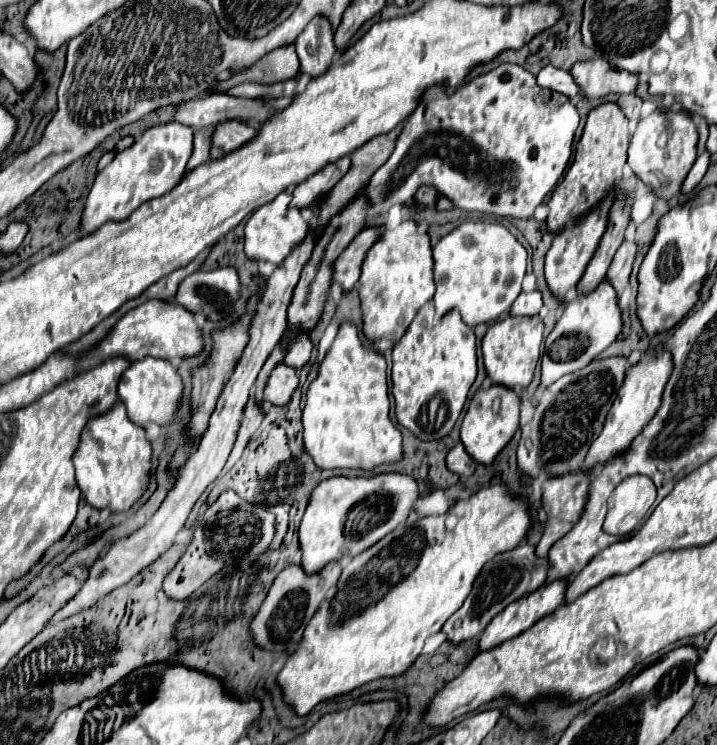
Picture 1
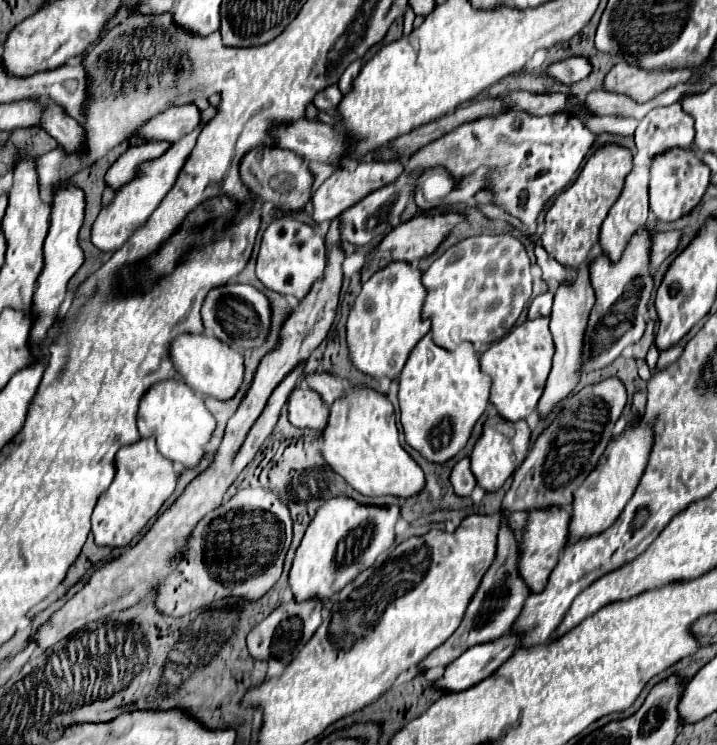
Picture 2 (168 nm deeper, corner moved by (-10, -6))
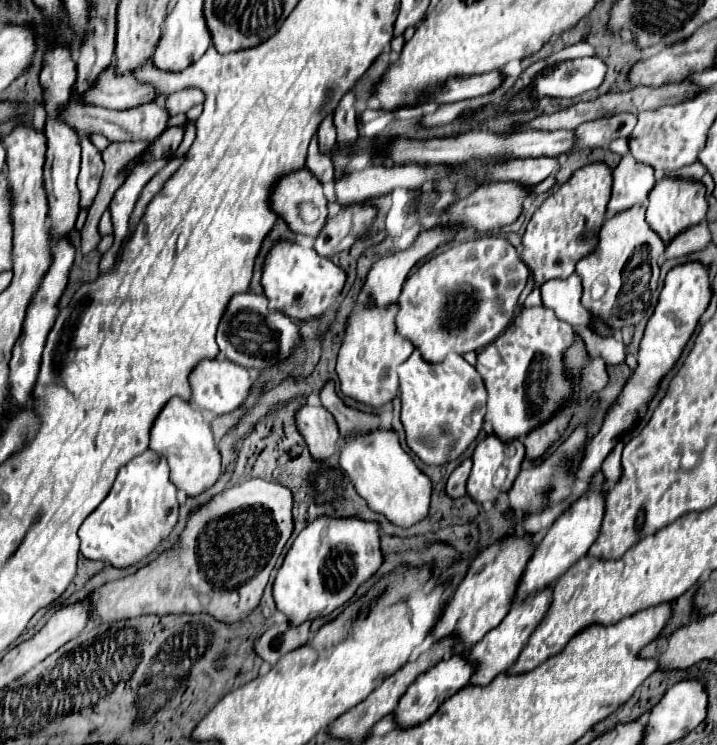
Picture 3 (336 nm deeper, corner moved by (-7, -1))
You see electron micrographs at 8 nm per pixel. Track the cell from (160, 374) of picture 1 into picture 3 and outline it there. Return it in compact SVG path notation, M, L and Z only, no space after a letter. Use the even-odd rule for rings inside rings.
M171 398L167 406L163 406L163 410L157 414L151 426L149 448L161 452L169 460L171 480L189 496L201 494L219 478L221 454L215 446L211 426L205 422L203 414L199 410L193 410L191 402L183 398Z

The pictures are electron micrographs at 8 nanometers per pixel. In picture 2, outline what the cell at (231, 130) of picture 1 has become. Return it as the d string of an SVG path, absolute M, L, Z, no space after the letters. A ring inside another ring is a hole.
M258 147L258 151L250 151L250 155L242 159L240 175L242 175L242 181L256 191L256 195L260 195L264 201L270 201L276 209L286 209L290 213L302 211L312 195L314 175L310 173L308 163L286 149Z

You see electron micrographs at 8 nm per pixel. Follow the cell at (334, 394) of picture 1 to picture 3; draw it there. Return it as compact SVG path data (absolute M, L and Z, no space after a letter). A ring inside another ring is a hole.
M379 428L371 434L347 434L339 450L339 464L371 510L385 514L393 524L407 528L427 516L431 480L415 466L411 456L405 454L395 430Z

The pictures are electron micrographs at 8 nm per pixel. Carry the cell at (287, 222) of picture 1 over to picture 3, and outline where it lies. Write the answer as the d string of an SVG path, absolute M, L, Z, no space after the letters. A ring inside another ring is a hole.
M275 240L273 248L265 256L261 286L269 298L271 310L281 310L289 318L319 318L331 298L341 292L345 284L345 272L331 260L315 254L315 248L301 248L291 240Z

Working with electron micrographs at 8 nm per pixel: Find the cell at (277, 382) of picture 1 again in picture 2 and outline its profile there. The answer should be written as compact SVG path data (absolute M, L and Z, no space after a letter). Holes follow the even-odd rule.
M294 389L288 397L288 421L298 429L322 433L328 425L328 407L312 389Z

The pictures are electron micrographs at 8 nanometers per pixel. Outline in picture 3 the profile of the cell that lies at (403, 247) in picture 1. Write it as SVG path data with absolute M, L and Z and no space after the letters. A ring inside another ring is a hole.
M359 294L353 312L347 316L345 336L337 356L339 390L343 394L371 406L381 406L397 396L399 392L397 366L405 362L405 358L415 348L407 342L407 338L399 338L395 330L397 312L399 312L397 302L387 306L387 310L375 310L375 306L373 308L367 306L367 302L363 302L363 294Z

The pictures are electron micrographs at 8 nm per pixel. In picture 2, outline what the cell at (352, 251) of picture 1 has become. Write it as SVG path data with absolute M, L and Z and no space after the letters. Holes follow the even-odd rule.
M444 211L444 213L436 213L436 215L418 215L418 217L412 217L410 221L406 223L400 223L396 229L392 229L384 241L368 255L368 261L366 261L366 267L362 269L362 283L366 283L376 271L384 269L386 265L390 263L398 263L398 261L404 261L404 263L416 263L418 259L422 257L428 257L432 255L438 245L452 233L452 229L456 225L460 225L462 221L466 221L466 215L458 213L458 211Z

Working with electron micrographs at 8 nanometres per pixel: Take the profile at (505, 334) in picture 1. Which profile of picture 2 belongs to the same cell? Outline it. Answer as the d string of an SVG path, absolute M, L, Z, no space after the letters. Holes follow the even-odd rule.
M550 317L526 320L512 329L502 341L492 343L490 349L480 357L480 369L492 377L490 403L496 407L502 419L508 419L512 423L526 419L536 409L538 399L542 397L554 355L554 341L548 323Z

